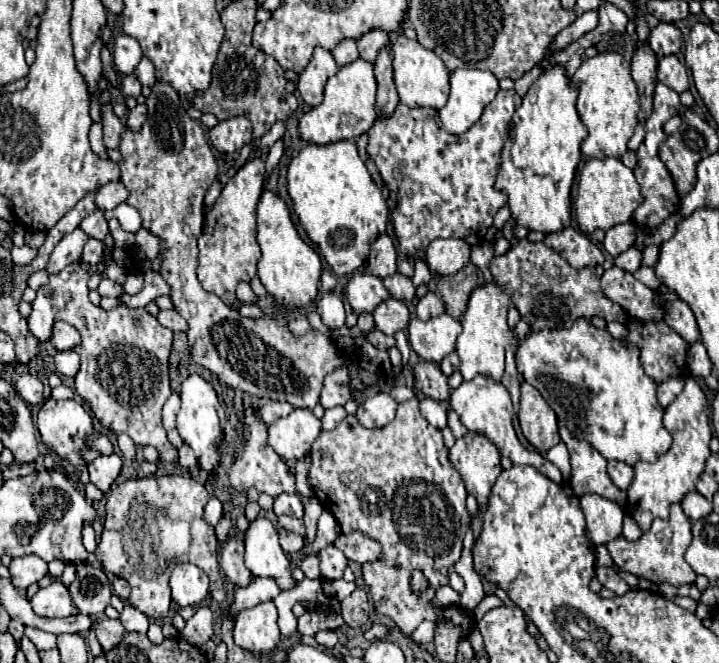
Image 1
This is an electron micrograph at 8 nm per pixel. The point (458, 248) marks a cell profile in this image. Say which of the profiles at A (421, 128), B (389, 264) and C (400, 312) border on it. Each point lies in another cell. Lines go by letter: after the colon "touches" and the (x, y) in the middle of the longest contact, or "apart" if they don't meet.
A: touches (445, 237)
B: apart
C: apart

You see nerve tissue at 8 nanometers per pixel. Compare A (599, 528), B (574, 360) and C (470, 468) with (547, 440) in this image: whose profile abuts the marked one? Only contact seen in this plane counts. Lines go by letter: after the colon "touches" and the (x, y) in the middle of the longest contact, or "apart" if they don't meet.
A: apart
B: touches (543, 398)
C: apart

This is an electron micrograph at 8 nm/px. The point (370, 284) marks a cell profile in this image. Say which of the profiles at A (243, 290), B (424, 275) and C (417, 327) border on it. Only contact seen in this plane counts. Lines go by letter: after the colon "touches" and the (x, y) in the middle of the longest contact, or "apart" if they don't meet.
A: apart
B: apart
C: apart

